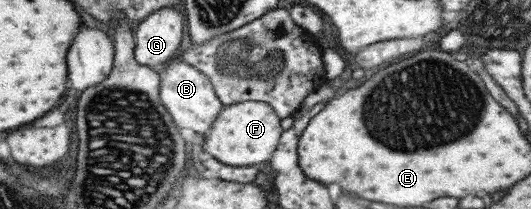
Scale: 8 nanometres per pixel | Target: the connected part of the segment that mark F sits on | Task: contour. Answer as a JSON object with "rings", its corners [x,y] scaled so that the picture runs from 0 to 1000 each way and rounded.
{"rings":[[[471,478],[424,502],[407,584],[386,646],[382,718],[429,794],[482,794],[507,775],[524,718],[535,641],[531,569],[520,522],[503,488]]]}

